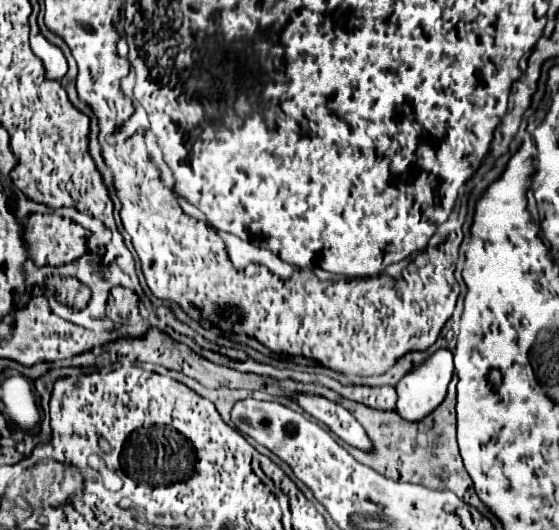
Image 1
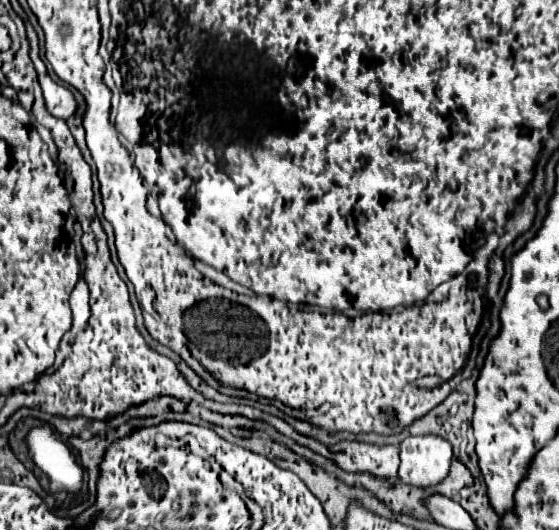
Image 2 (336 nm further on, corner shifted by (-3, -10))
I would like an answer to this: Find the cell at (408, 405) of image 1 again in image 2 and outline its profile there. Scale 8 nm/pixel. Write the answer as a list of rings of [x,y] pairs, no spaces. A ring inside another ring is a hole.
[[[410,436],[400,444],[400,480],[416,488],[440,484],[450,472],[452,446],[440,436]]]

